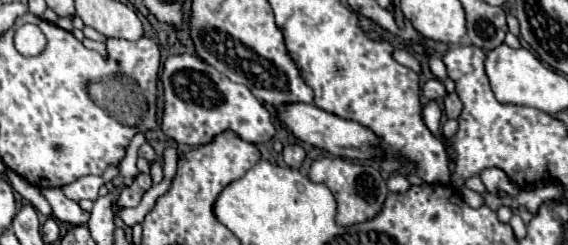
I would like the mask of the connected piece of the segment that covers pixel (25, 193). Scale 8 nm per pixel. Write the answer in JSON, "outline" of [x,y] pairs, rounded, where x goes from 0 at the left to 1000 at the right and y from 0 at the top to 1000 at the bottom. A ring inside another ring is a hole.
{"outline":[[[35,747],[35,796],[39,796],[42,812],[49,812],[49,820],[60,837],[60,853],[67,853],[74,878],[88,878],[88,837],[85,837],[85,820],[77,812],[77,796],[74,796],[60,755],[53,755],[53,747]]]}

